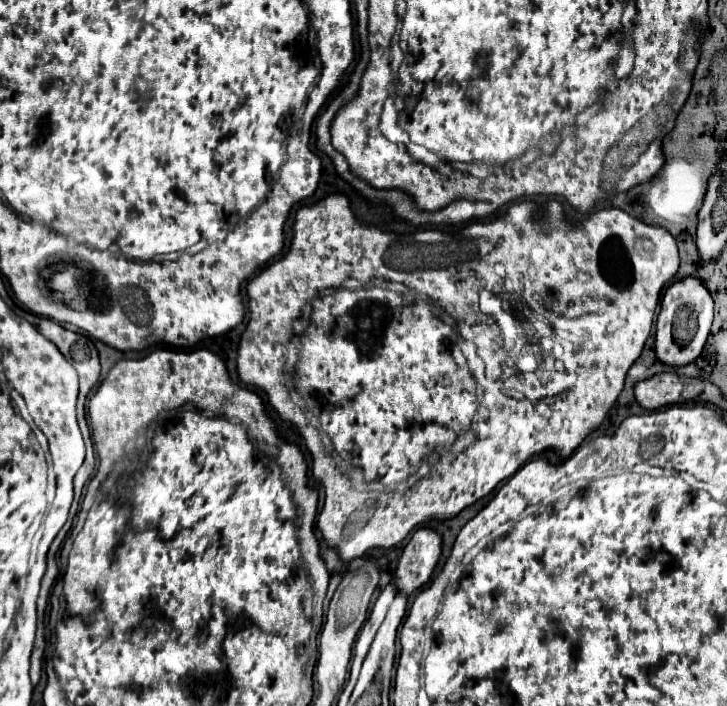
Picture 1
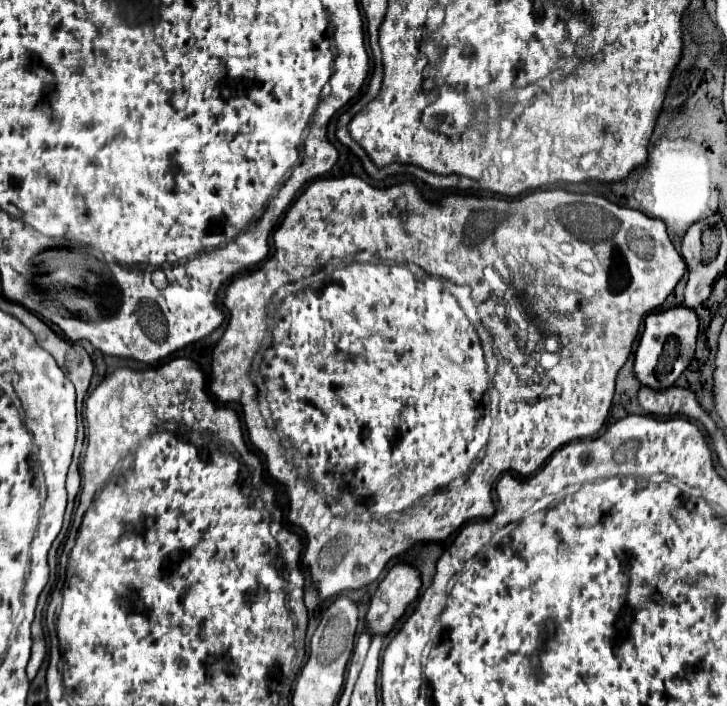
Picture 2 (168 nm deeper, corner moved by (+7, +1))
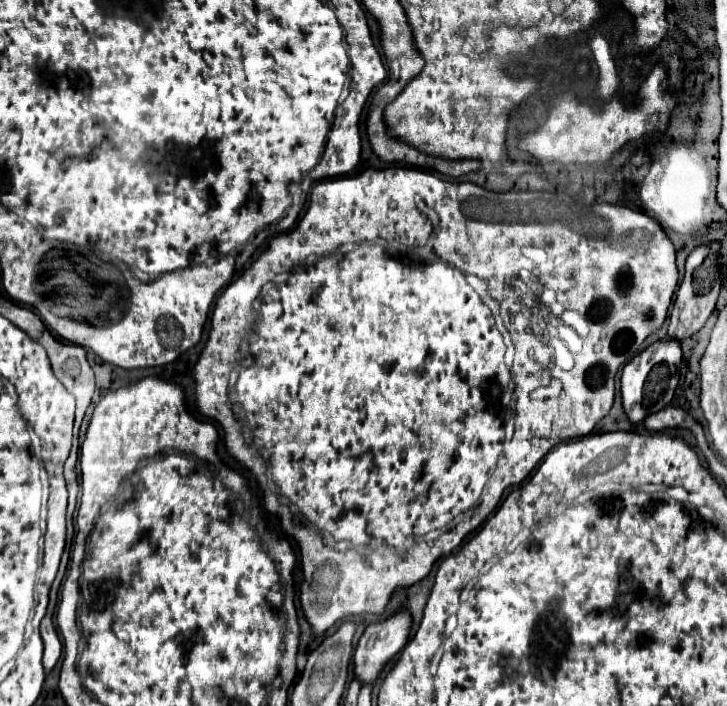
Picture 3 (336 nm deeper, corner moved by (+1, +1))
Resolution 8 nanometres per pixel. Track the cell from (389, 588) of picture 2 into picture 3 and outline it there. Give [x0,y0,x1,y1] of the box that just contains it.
[354,609,412,683]

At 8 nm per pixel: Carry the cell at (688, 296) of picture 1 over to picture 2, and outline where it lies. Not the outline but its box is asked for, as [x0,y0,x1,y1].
[634,305,698,391]

